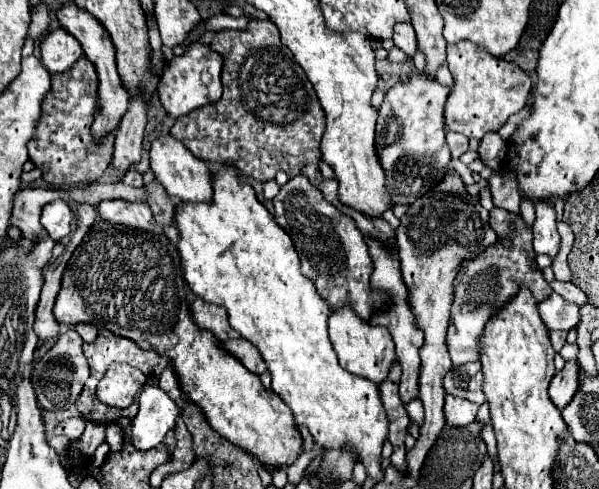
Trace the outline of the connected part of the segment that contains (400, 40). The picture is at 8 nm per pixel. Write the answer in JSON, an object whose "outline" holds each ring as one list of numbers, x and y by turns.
{"outline":[[401,22,395,26,395,34,393,34,393,42,397,48,401,48,403,52,407,52,409,56,413,56,417,52,417,38,415,38,415,30,411,24]]}

